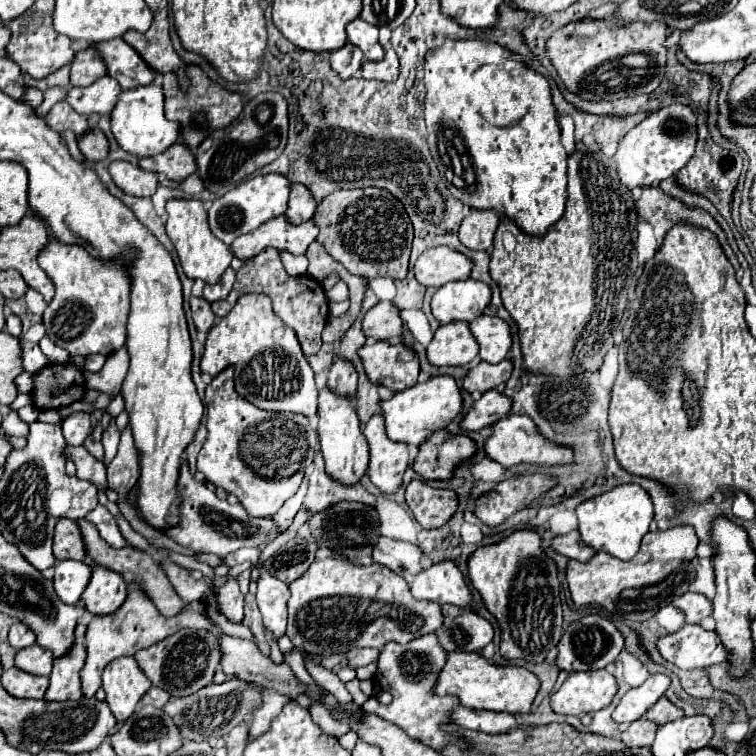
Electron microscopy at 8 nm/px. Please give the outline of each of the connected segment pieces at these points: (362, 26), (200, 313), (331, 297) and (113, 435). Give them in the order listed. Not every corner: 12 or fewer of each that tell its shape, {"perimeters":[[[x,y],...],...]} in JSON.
{"perimeters":[[[356,18],[346,26],[348,42],[366,60],[382,60],[378,28]],[[190,298],[196,328],[208,332],[216,322],[210,302]],[[344,280],[326,292],[329,302],[349,299],[349,289]],[[114,420],[102,434],[106,466],[116,456],[120,432]]]}

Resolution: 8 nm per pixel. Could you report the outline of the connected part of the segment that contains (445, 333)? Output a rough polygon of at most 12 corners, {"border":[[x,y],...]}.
{"border":[[468,322],[442,324],[426,348],[432,366],[478,354]]}

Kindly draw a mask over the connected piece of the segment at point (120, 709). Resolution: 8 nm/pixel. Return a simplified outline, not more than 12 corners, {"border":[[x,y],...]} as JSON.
{"border":[[132,656],[102,674],[106,702],[118,722],[134,714],[150,680]]}

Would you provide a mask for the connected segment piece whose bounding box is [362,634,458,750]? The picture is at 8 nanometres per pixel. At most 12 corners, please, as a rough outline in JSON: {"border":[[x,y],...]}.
{"border":[[436,634],[386,644],[376,682],[394,698],[362,710],[434,750],[458,706],[432,694],[446,654]]}

